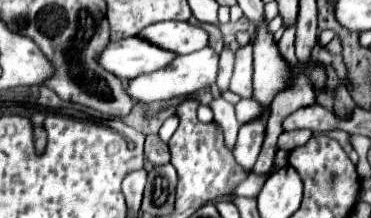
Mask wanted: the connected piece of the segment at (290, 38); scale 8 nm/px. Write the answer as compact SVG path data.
M290 25L290 27L284 31L284 35L280 37L280 41L278 41L282 55L284 55L290 63L296 61L296 55L294 55L294 33L296 33L296 29Z

